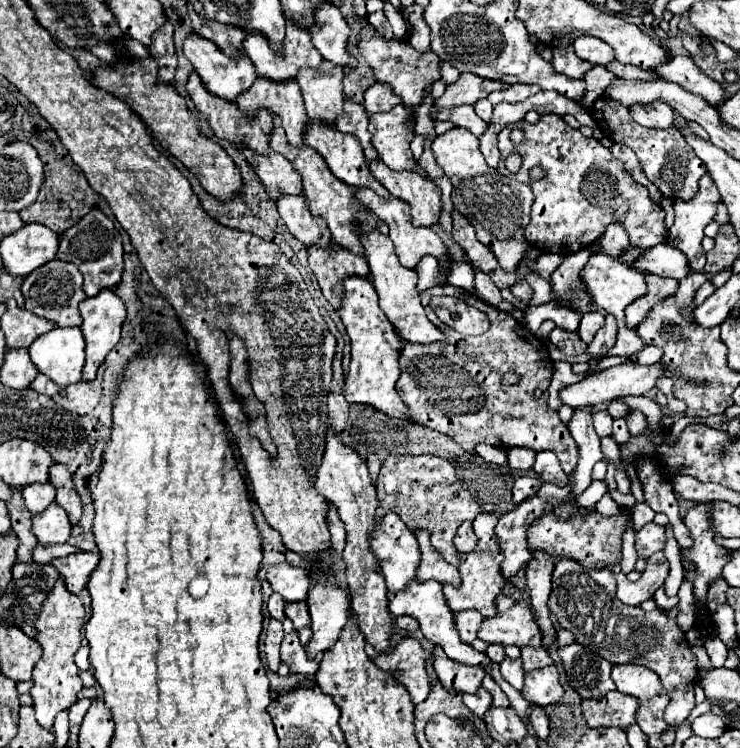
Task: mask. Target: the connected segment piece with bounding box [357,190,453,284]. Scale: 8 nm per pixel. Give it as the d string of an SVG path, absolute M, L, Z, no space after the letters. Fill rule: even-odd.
M357 190L357 200L359 200L363 206L367 206L373 214L377 214L377 216L389 226L389 238L393 240L395 252L397 252L397 256L399 256L399 260L401 260L401 264L403 264L405 268L415 270L417 264L419 264L419 260L421 260L423 256L435 256L437 262L439 262L439 278L437 278L437 284L447 284L447 274L445 274L445 270L449 268L449 264L451 264L453 258L451 258L447 246L443 244L443 240L441 240L431 228L415 228L415 226L411 224L411 212L409 212L407 202L403 202L403 200L399 200L399 198L389 198L389 200L379 198L373 190Z

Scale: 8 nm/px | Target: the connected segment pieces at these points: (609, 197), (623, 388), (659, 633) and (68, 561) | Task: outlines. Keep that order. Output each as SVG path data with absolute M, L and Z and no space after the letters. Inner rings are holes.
M545 114L535 124L519 120L505 126L499 132L499 152L501 162L497 170L513 180L527 182L533 188L535 202L531 208L531 224L525 230L525 238L541 252L553 252L561 256L579 252L597 242L603 236L605 228L615 222L627 230L629 242L635 248L647 250L665 242L665 212L657 202L649 198L647 188L631 178L623 162L613 158L609 148L605 148L599 140L587 138L579 130L569 128L561 120L561 116ZM515 128L525 132L525 138L517 144L509 138L511 130ZM513 152L521 154L523 158L523 166L517 174L511 174L505 168L505 158ZM533 166L545 168L547 174L543 180L533 182L529 178L529 170Z
M627 362L627 364L621 364L621 366L613 366L613 368L607 368L607 370L601 370L577 384L571 384L567 388L563 388L559 392L561 396L561 402L573 406L573 408L579 408L579 406L597 406L601 402L611 402L615 398L621 398L621 396L643 396L647 394L655 382L665 376L665 366L663 364L653 364L653 366L641 366L637 362Z
M563 558L553 568L553 590L549 610L559 626L573 632L575 640L609 660L611 664L643 664L659 674L661 684L671 696L665 710L665 722L679 726L695 708L693 686L697 680L697 658L685 638L685 632L663 610L643 612L641 608L623 606L615 598L615 574L611 570L583 570L577 562Z
M75 552L75 554L69 554L65 558L57 558L51 564L65 578L67 590L71 594L79 594L85 588L89 574L99 564L99 554L97 552Z

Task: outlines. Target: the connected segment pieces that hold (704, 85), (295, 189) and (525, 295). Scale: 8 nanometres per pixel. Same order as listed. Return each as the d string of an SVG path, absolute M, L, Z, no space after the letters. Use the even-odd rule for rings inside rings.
M675 56L671 62L653 70L659 80L675 82L687 92L703 96L711 106L719 106L723 100L723 88L715 80L707 78L689 56Z
M241 150L241 152L257 172L269 200L277 202L285 194L293 194L293 196L305 194L301 174L281 154L271 152L271 156L259 156L253 150Z
M517 282L517 284L511 288L511 292L513 292L517 298L521 298L525 306L529 306L529 298L531 298L533 290L529 288L529 284L527 284L527 282Z

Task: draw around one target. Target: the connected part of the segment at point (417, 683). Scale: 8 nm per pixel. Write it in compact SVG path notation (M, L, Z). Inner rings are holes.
M415 638L401 640L391 654L375 656L373 664L387 672L393 670L397 682L407 688L411 702L417 704L429 696L431 682L425 672L425 654L419 640Z

